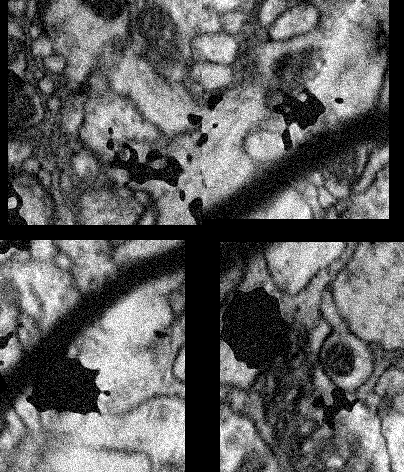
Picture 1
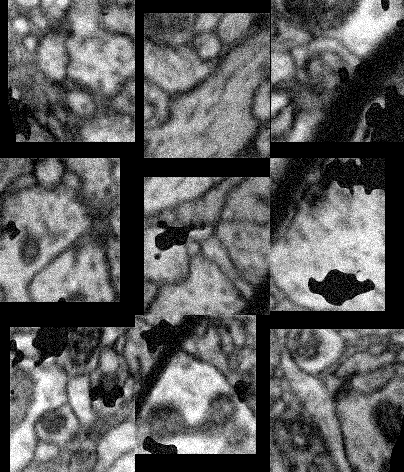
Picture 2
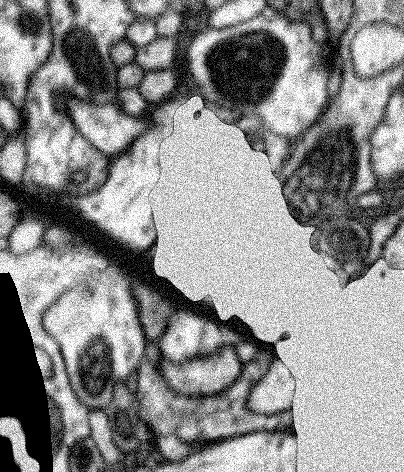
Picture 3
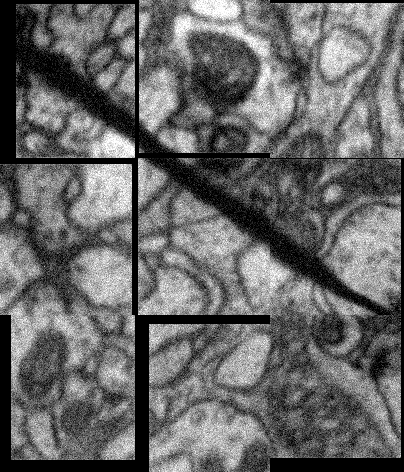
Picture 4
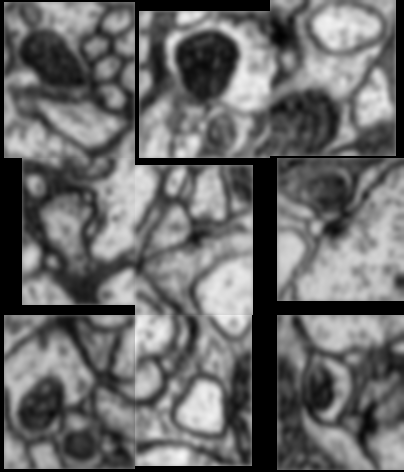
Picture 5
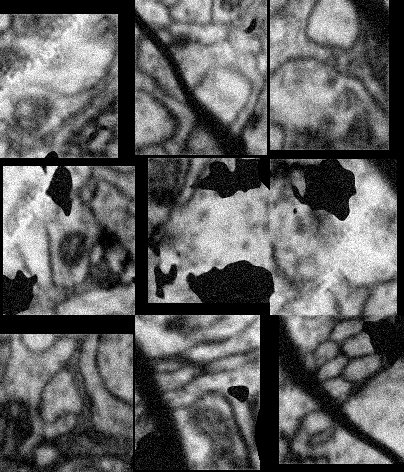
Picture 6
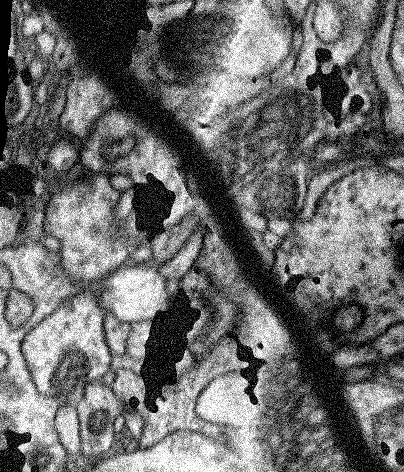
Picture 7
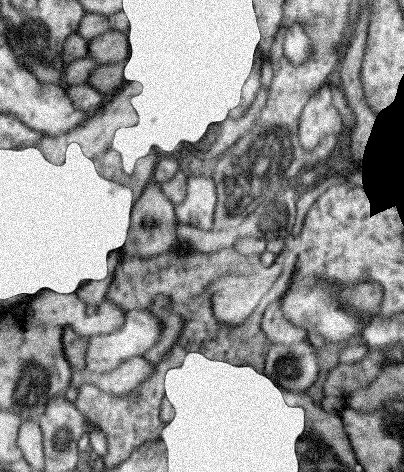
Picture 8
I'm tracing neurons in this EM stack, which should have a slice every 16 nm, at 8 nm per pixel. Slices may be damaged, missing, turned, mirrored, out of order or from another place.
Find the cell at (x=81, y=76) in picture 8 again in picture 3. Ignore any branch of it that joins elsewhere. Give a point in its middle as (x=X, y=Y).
(x=127, y=77)

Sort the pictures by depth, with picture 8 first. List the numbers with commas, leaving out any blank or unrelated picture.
8, 7, 6, 1, 4, 2, 5, 3

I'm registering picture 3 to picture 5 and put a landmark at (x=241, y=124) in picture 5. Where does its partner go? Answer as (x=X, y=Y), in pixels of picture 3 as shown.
(x=275, y=145)

